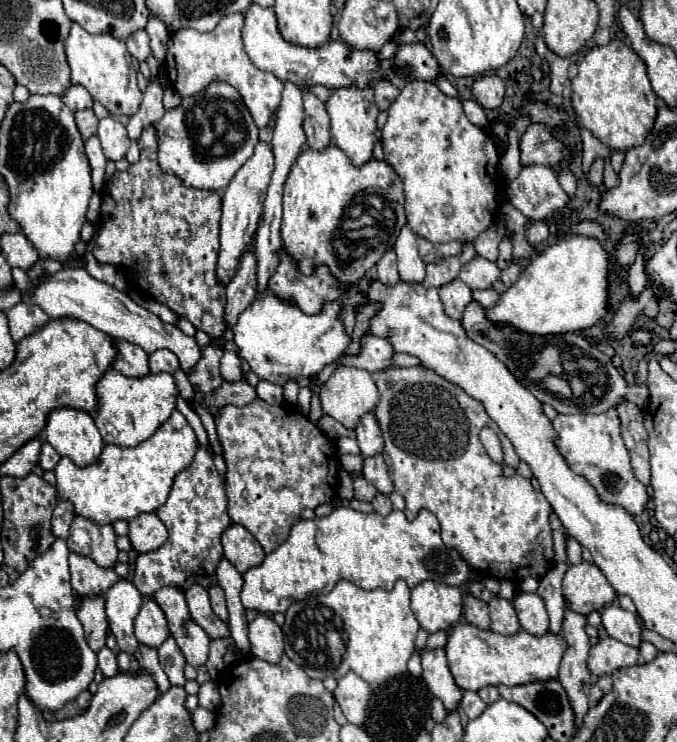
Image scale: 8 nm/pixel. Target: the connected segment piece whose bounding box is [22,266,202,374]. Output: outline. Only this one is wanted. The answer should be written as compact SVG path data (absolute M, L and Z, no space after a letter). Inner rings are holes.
M62 268L60 272L52 274L52 278L44 284L36 284L34 294L24 294L24 302L32 302L40 306L50 318L76 318L82 322L88 322L96 330L102 330L114 338L122 338L126 342L132 342L140 346L146 354L154 350L172 350L178 356L182 372L188 374L192 366L196 366L196 358L200 358L202 348L198 346L196 338L186 336L180 332L174 324L164 324L156 314L148 312L146 308L138 306L134 300L130 300L128 294L118 292L110 284L94 280L84 268Z

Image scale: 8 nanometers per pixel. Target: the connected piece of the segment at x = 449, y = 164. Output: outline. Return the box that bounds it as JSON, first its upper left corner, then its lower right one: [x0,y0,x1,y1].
[382,82,498,242]

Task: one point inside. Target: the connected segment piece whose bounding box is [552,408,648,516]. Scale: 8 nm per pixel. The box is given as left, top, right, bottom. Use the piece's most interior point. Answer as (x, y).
(592, 444)

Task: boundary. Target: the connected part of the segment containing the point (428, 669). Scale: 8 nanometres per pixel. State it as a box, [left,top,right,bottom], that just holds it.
[422,648,462,710]

